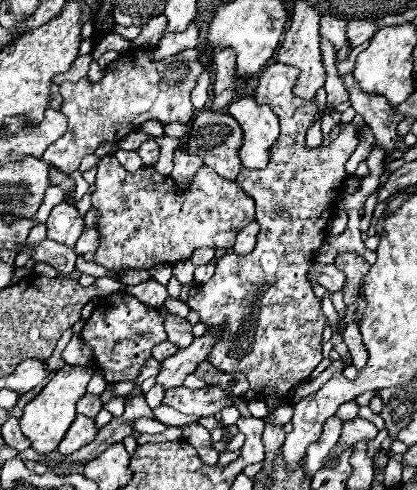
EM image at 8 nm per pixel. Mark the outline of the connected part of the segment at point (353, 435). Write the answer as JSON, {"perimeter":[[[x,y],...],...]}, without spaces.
{"perimeter":[[[356,417],[356,419],[352,419],[352,421],[346,421],[344,427],[342,427],[342,435],[340,435],[336,447],[332,449],[332,453],[330,453],[330,457],[326,459],[324,465],[328,465],[334,455],[342,453],[342,451],[344,451],[346,447],[350,447],[352,443],[358,443],[358,441],[362,441],[362,439],[364,439],[364,441],[370,441],[370,439],[374,439],[376,435],[378,435],[378,429],[376,429],[370,421],[366,421],[366,419]]]}

